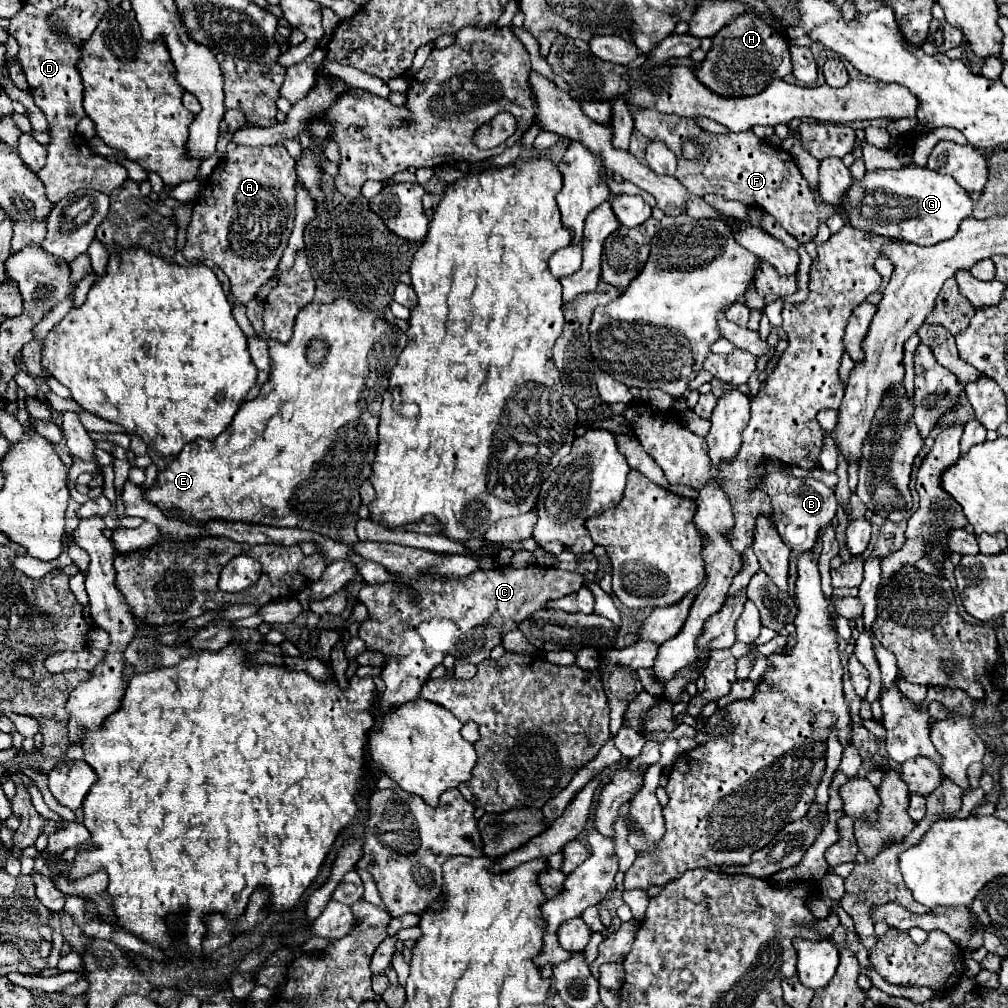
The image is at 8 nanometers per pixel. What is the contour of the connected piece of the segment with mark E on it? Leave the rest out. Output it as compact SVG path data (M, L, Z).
M337 298L331 304L307 304L297 314L295 328L293 328L293 338L287 344L267 340L269 344L269 358L271 358L271 374L267 382L261 386L261 392L257 398L247 400L241 404L239 412L235 414L233 422L225 432L221 432L215 440L193 440L183 446L181 454L165 468L159 472L157 486L149 488L145 492L145 498L155 504L165 516L175 510L183 520L197 520L197 522L207 522L207 520L243 520L243 522L257 522L257 524L267 524L267 526L289 526L289 528L303 528L311 530L321 536L331 536L333 540L339 540L343 544L355 544L359 538L355 536L355 522L357 518L357 508L361 504L359 498L359 488L361 484L371 476L371 462L375 458L375 446L377 446L377 424L379 424L379 410L383 402L383 392L389 388L389 372L395 366L401 350L407 344L407 336L391 322L379 316L379 312L365 310L355 306L347 298Z

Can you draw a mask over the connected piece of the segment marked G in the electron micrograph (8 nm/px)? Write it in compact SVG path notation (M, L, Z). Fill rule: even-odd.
M915 164L903 170L865 172L865 178L853 182L847 192L849 226L919 246L933 246L953 238L959 224L973 214L973 206L969 192L951 176L931 172L929 168L917 168Z

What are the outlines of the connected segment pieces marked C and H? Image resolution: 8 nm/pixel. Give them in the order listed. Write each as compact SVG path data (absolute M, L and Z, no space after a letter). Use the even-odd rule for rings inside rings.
M537 564L521 570L513 570L511 566L477 570L463 580L403 580L419 592L419 600L395 592L389 584L383 588L365 584L359 592L359 600L369 610L369 620L359 626L359 638L369 650L381 650L385 654L385 666L381 670L381 678L387 686L381 696L383 708L415 700L429 672L439 666L445 656L481 664L489 658L491 650L501 644L505 632L517 630L527 616L533 616L539 608L547 608L551 600L577 592L585 582L577 572Z
M745 12L721 28L713 36L713 46L707 58L695 66L695 76L713 92L721 96L751 96L767 88L775 78L791 74L789 42L783 32L771 28L761 16Z

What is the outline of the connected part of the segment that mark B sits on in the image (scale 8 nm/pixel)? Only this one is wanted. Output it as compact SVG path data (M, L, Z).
M769 472L763 486L773 500L773 522L781 540L795 552L811 552L819 540L821 528L829 526L835 516L837 502L833 490L813 478L791 478L781 472Z

